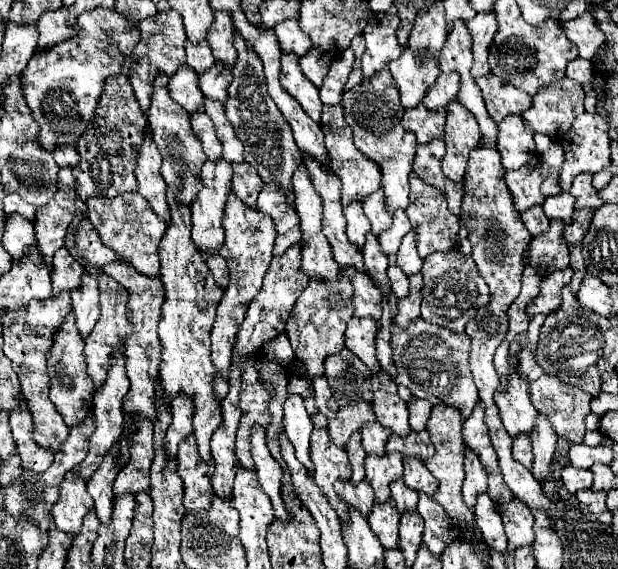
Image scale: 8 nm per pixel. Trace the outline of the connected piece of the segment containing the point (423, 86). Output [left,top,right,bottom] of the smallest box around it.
[390,50,442,108]

